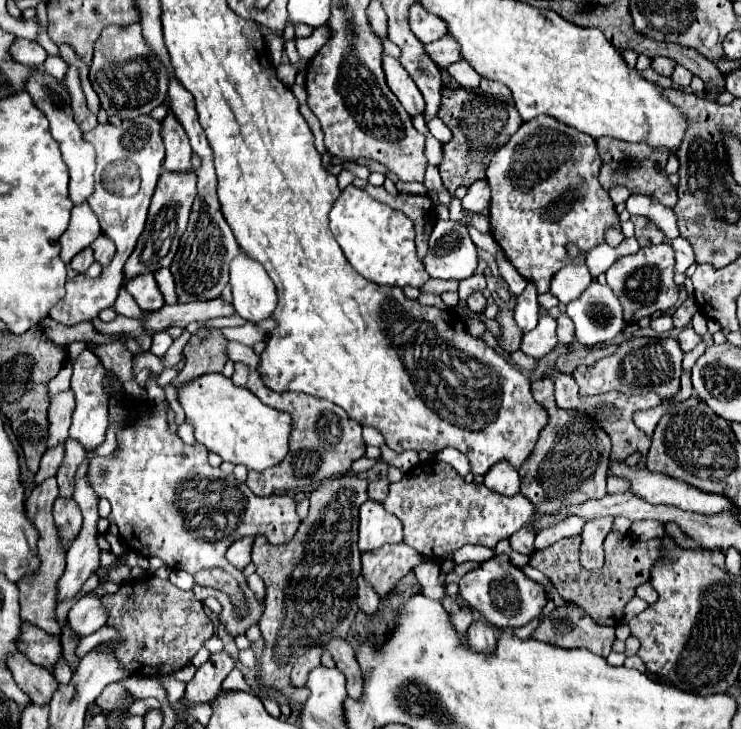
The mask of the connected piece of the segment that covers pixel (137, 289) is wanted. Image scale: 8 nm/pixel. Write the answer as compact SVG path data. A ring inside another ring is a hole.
M152 274L136 276L134 280L130 280L126 284L126 290L134 296L138 306L146 312L154 312L154 310L160 310L164 306L164 296L156 288L156 280Z

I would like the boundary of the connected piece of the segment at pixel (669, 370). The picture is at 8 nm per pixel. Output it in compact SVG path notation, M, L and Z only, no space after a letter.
M630 338L618 346L618 352L598 360L592 366L580 366L572 372L580 386L580 396L592 396L600 392L620 390L624 394L656 392L662 400L670 400L680 390L682 356L678 340L674 338Z

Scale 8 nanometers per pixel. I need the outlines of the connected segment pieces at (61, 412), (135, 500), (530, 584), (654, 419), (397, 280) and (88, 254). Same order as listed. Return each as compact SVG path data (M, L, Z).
M64 390L56 396L52 396L50 408L48 408L48 420L50 420L48 448L56 446L68 438L72 412L74 412L74 392L72 390Z
M130 406L132 416L118 430L120 454L114 458L100 458L94 452L88 452L90 460L88 480L100 498L110 500L114 522L120 530L120 538L128 544L130 550L140 552L146 558L158 556L166 562L168 568L186 570L196 574L202 568L222 568L232 574L248 598L248 616L238 618L230 598L214 588L194 586L196 598L216 598L222 604L220 622L226 626L230 636L246 634L246 630L256 624L262 616L262 604L256 594L248 588L244 574L228 564L226 550L240 536L256 536L262 526L260 514L282 514L282 526L288 526L288 540L298 530L300 518L296 514L294 498L286 494L256 496L246 484L240 484L232 474L226 476L220 468L208 464L208 450L202 444L188 446L178 434L168 430L166 414L154 406Z
M496 554L490 560L482 562L476 570L466 572L460 578L460 596L476 608L490 624L498 628L520 628L532 618L542 614L546 606L546 592L544 588L530 580L518 566L510 562L508 554Z
M656 406L656 408L652 408L652 410L640 410L640 412L634 412L634 424L642 430L642 432L646 432L648 436L652 436L652 432L654 432L654 428L656 428L656 424L658 424L658 420L660 420L660 416L666 412L666 406Z
M352 184L340 194L334 208L330 210L330 228L344 250L348 262L364 278L386 284L386 286L414 286L420 288L430 276L426 274L414 244L414 224L402 212L392 210L390 206L374 200L364 190L354 188Z
M84 248L82 252L78 252L78 254L72 258L70 266L72 266L72 270L74 270L74 272L82 274L82 272L86 272L86 270L88 270L88 266L90 266L92 262L94 262L94 254L92 254L92 248Z

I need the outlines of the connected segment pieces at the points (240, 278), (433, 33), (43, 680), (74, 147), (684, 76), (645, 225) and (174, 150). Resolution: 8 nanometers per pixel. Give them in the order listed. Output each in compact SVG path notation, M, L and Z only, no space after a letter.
M240 252L230 264L232 304L236 314L248 322L262 322L272 316L276 308L276 292L266 270L258 262Z
M420 2L412 4L410 8L410 28L422 44L434 42L448 34L448 24L444 24L440 16L428 12Z
M22 654L8 656L6 664L12 670L16 684L30 696L34 704L46 706L48 700L52 700L52 692L56 692L58 682L46 668L32 664Z
M32 66L32 76L26 82L26 92L32 96L34 104L46 114L46 118L50 120L50 134L52 138L56 138L56 142L60 144L60 152L62 158L70 170L70 186L68 186L68 194L70 200L78 206L84 204L88 200L88 196L94 192L94 170L96 170L96 152L92 148L92 144L88 144L82 138L82 130L78 128L78 124L74 122L74 114L70 108L70 96L68 92L50 76L44 72L44 68L40 66Z
M676 66L674 68L674 74L672 74L672 80L674 80L674 84L678 84L678 86L690 86L690 80L692 80L692 72L688 72L684 66Z
M632 216L630 218L634 222L634 230L636 230L636 240L640 246L650 246L650 244L660 244L664 242L664 234L654 228L644 216Z
M172 112L162 122L162 132L164 132L164 146L166 146L166 162L164 168L168 172L192 172L190 164L190 154L192 148L188 144L188 136L184 128L180 128L180 122Z

